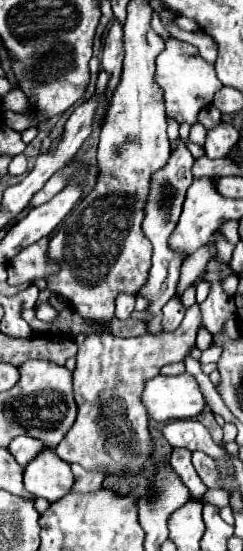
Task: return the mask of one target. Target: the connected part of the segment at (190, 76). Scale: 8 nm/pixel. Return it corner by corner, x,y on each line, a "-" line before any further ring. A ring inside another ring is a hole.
175,38
165,42
165,50
157,56
155,80
161,84
161,88
165,92
167,116
175,118
179,124
181,122
195,124
199,110
209,106
213,102
215,92
223,86
219,82
219,78
215,76
213,64
205,62
195,46
191,46
187,42
181,42
181,40
175,40

